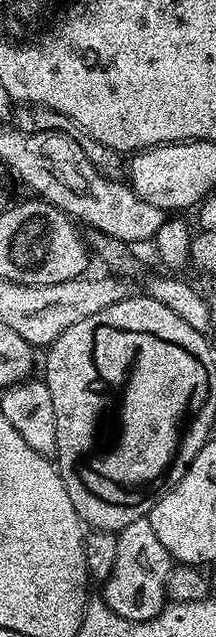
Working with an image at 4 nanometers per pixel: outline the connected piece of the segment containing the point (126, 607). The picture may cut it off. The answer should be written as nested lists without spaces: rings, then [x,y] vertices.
[[[147,517],[130,521],[126,529],[118,532],[116,540],[118,554],[114,557],[114,569],[102,583],[104,604],[118,613],[118,617],[126,617],[130,621],[150,621],[158,617],[168,599],[166,581],[174,566],[172,554],[162,541],[158,541],[158,533],[154,533],[154,525],[150,525]]]

